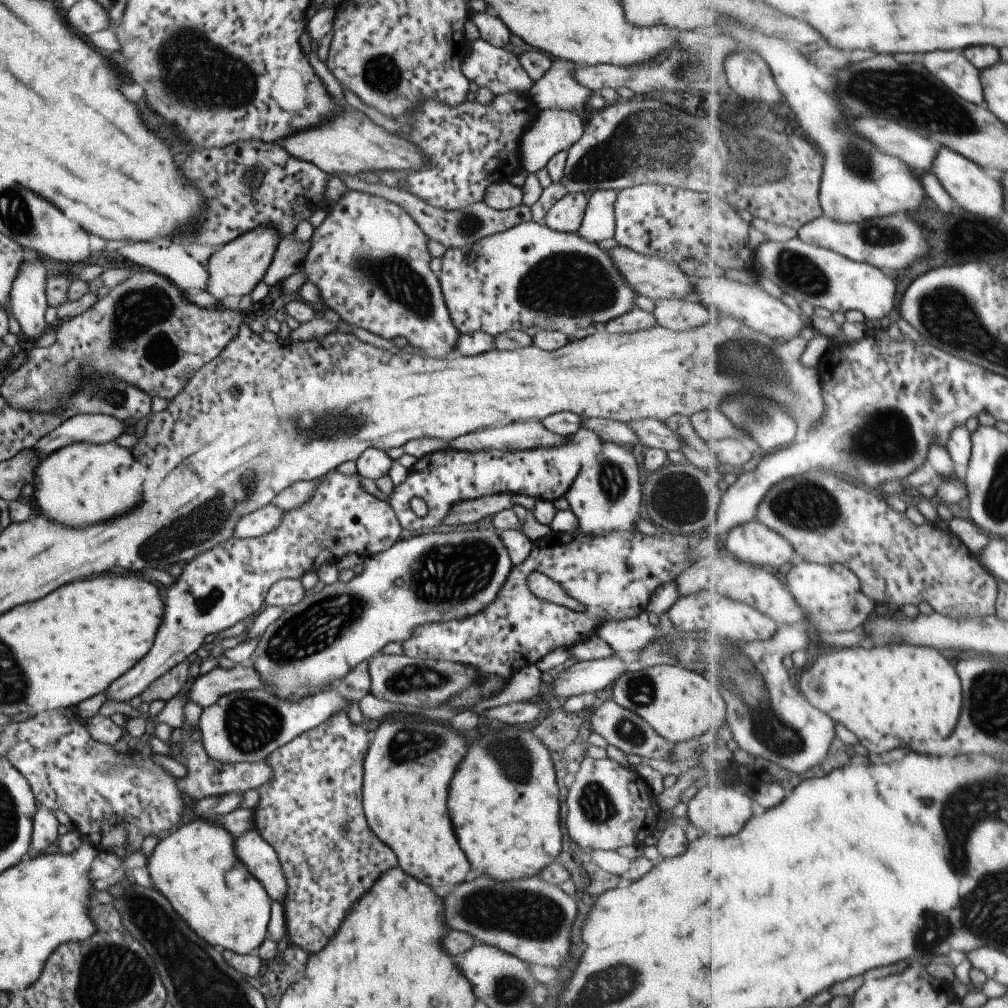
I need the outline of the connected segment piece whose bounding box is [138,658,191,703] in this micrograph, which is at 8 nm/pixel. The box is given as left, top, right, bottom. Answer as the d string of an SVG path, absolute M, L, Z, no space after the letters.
M183 659L175 666L172 666L166 673L158 676L143 692L140 692L139 698L142 702L150 703L152 700L169 700L174 696L187 680L191 663Z

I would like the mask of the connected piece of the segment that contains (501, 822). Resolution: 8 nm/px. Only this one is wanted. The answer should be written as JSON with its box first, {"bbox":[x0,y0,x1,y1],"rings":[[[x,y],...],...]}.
{"bbox":[447,725,561,882],"rings":[[[507,725],[499,732],[489,732],[469,744],[467,756],[461,760],[447,796],[447,812],[471,870],[483,872],[491,880],[507,882],[539,874],[561,850],[559,830],[559,798],[555,770],[546,747],[531,734],[530,726]]]}

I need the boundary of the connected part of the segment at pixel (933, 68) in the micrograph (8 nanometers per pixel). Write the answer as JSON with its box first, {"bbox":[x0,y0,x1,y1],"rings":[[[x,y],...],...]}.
{"bbox":[925,50,984,104],"rings":[[[935,50],[925,54],[925,68],[951,87],[959,96],[975,104],[984,104],[980,70],[961,50]]]}

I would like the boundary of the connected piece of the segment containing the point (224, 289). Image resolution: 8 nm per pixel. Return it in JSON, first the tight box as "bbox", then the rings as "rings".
{"bbox":[207,228,279,305],"rings":[[[253,228],[251,232],[245,232],[245,236],[235,238],[233,242],[219,248],[215,254],[211,254],[208,260],[207,292],[216,300],[217,305],[225,296],[242,296],[250,293],[253,287],[263,276],[265,268],[271,262],[271,256],[275,252],[275,246],[279,242],[273,228]]]}

